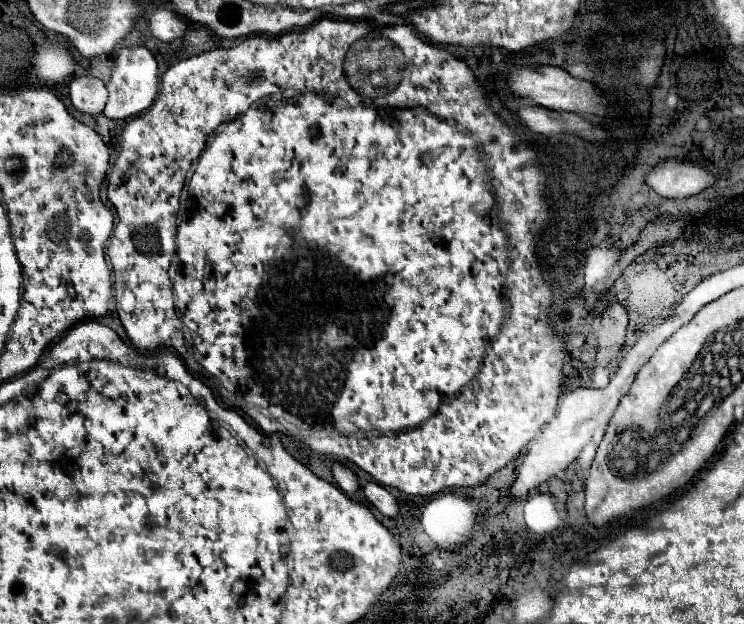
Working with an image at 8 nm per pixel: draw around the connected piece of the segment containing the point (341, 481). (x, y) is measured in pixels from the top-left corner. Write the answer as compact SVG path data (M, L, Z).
M335 462L333 468L331 468L331 472L333 472L333 478L335 478L335 482L339 484L339 488L345 490L347 494L353 494L353 492L359 490L359 482L357 482L355 474L353 474L347 466Z

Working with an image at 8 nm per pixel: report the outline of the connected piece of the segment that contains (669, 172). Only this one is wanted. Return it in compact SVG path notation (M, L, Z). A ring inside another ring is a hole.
M665 160L647 174L647 184L663 198L687 198L713 182L715 178L709 172L679 160Z

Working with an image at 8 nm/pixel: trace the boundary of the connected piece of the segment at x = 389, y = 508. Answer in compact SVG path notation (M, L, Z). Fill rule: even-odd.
M367 482L361 490L363 490L365 498L367 498L381 514L393 518L393 516L399 512L397 500L395 500L381 484L377 484L377 482Z

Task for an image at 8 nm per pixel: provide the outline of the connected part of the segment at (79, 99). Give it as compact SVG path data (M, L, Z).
M81 76L69 84L69 96L79 112L101 114L107 104L107 88L95 76Z

